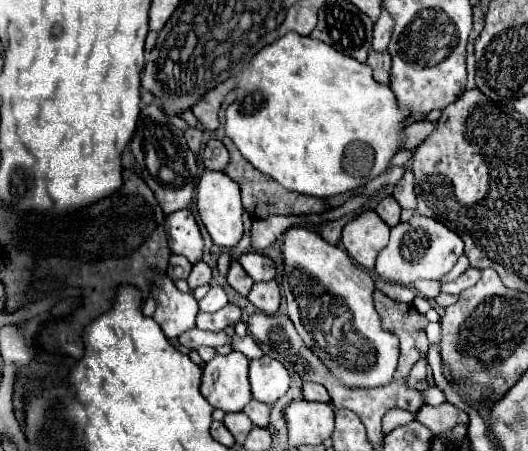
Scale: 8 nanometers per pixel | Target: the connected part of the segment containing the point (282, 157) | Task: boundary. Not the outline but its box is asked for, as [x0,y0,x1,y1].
[226,32,408,198]

